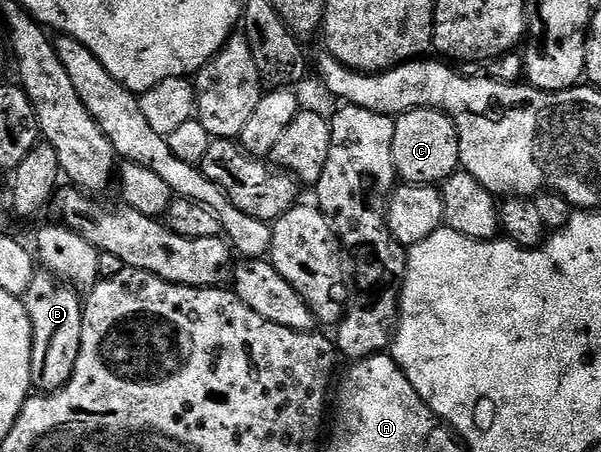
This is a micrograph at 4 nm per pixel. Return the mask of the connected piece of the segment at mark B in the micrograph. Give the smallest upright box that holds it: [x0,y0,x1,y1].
[24,271,84,394]

